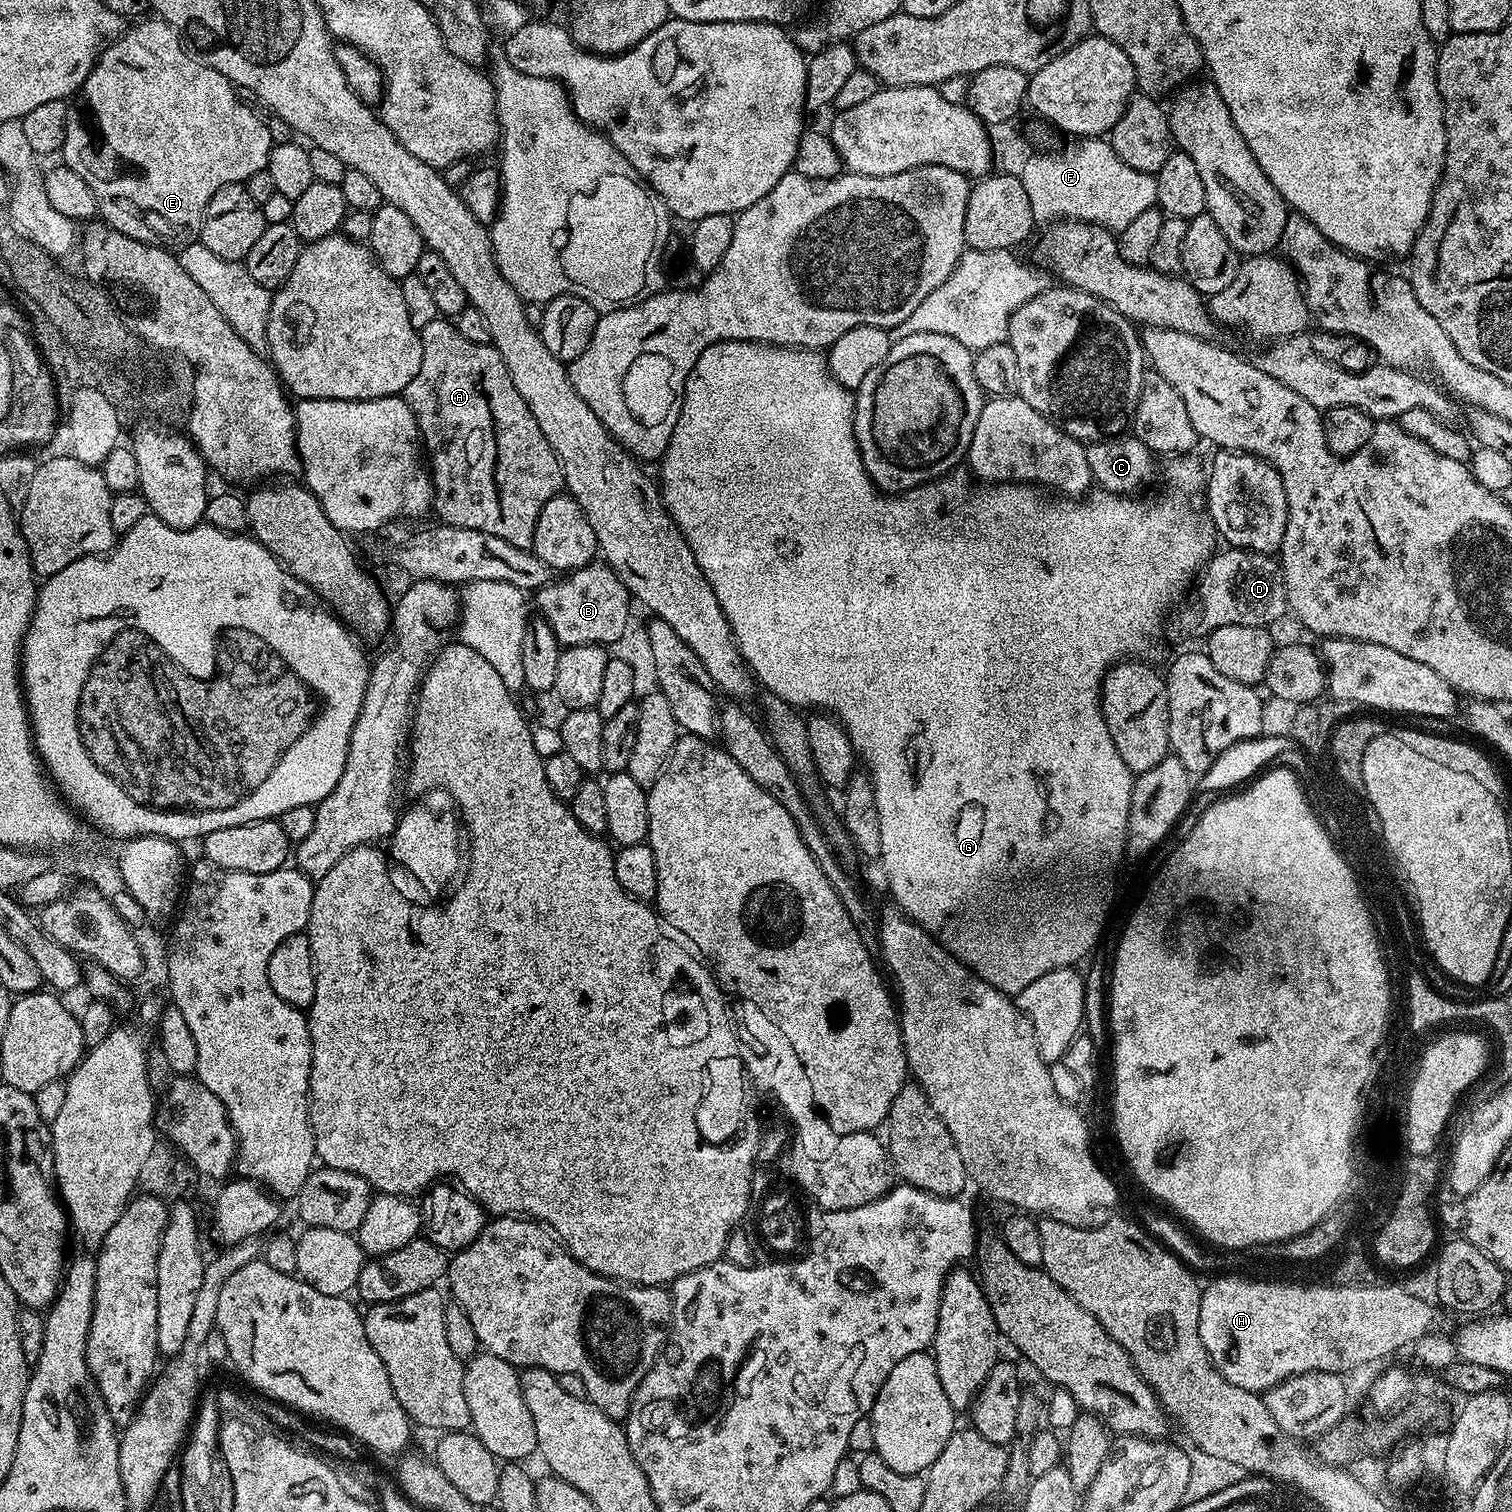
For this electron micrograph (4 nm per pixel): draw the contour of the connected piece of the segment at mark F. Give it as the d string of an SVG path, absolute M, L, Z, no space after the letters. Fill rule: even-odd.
M1083 137L1070 142L1058 152L1048 154L1033 153L1019 176L1029 195L1033 219L1049 224L1061 219L1086 221L1088 224L1101 224L1112 232L1119 232L1138 218L1138 215L1156 204L1157 184L1155 177L1148 172L1134 170L1127 166L1114 153L1109 141L1101 137Z

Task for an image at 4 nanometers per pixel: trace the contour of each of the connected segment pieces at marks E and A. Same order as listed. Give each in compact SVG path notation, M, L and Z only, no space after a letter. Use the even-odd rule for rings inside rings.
M141 19L139 22L133 23L136 24L133 28L131 25L125 30L101 54L96 65L84 80L84 87L78 96L78 99L84 103L84 113L81 116L69 115L66 126L66 142L62 149L63 163L70 170L74 170L74 174L80 175L86 181L86 186L90 186L94 190L99 215L102 217L103 223L107 224L112 231L121 232L123 236L129 236L135 240L141 240L143 244L160 246L195 244L200 238L200 227L204 221L206 206L210 206L210 198L214 198L214 194L218 194L218 190L222 190L222 186L244 184L254 174L265 171L268 167L268 155L272 152L274 137L272 137L271 130L256 117L255 110L240 101L241 93L232 81L222 74L218 74L218 70L211 68L203 59L193 55L186 47L180 33L169 26L165 20L148 19Z
M438 318L430 322L426 327L419 329L420 341L422 342L422 366L418 366L418 374L403 390L404 401L410 406L414 418L420 427L423 447L430 457L430 475L434 489L434 512L440 515L443 523L455 528L466 530L482 530L486 534L494 534L494 538L502 538L510 542L510 546L531 549L534 538L534 526L538 522L538 514L542 514L542 506L550 502L550 498L561 495L564 488L564 472L560 468L560 459L554 454L550 442L546 442L546 434L534 422L534 414L530 414L530 406L522 402L522 394L514 390L514 382L506 370L506 362L498 354L498 350L491 344L475 344L458 334L455 323L448 318Z

